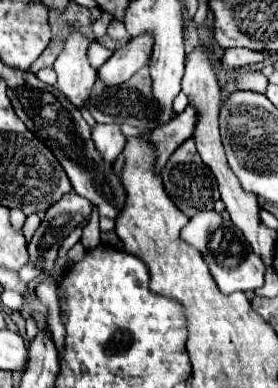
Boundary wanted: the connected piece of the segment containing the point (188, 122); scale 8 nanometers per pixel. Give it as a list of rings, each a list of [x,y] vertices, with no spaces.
[[[187,105],[187,109],[183,113],[175,115],[169,123],[155,129],[155,133],[149,133],[149,139],[159,149],[159,157],[157,157],[157,165],[155,165],[157,171],[163,169],[163,165],[167,163],[171,153],[193,135],[197,119],[199,119],[199,111],[193,105]]]

